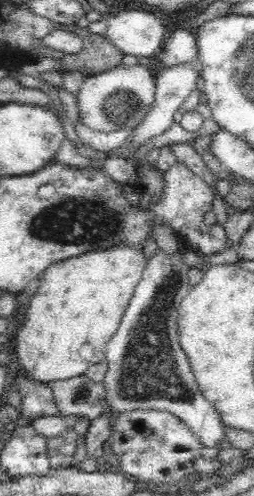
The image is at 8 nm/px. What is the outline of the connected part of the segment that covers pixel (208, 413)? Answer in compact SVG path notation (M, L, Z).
M157 249L155 255L146 262L141 280L135 287L133 296L121 319L119 330L106 345L106 360L109 365L104 386L107 392L107 410L116 416L131 410L161 410L182 420L192 433L207 448L217 447L224 438L224 424L219 412L202 396L192 374L190 363L178 338L178 308L190 290L189 270L191 266L181 260L182 251L171 256Z

